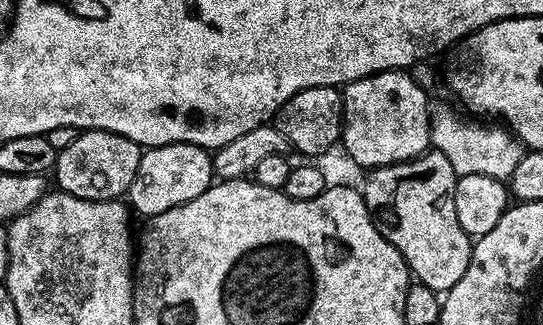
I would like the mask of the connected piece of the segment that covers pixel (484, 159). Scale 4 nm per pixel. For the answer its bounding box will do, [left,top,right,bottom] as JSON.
[431,112,522,181]

